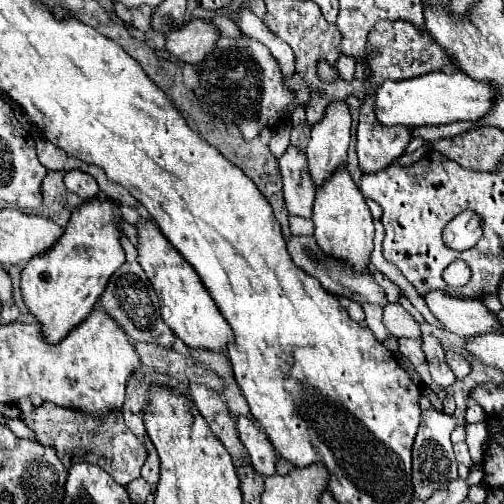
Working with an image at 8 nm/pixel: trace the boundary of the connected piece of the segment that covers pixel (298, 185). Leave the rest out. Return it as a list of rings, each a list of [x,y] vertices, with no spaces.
[[[288,146],[288,150],[280,156],[280,172],[284,178],[284,200],[286,208],[292,216],[310,218],[312,216],[312,196],[316,192],[316,184],[308,174],[308,158],[296,146]]]

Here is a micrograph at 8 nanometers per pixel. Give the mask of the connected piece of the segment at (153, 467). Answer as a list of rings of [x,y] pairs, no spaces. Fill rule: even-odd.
[[[144,438],[144,442],[146,442],[146,448],[148,448],[148,460],[142,466],[142,478],[148,484],[156,486],[158,484],[158,474],[160,474],[160,460],[158,460],[158,454],[154,450],[154,444],[148,438]]]

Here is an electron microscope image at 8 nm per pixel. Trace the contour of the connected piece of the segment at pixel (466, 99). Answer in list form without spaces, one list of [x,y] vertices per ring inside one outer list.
[[[428,72],[402,82],[384,82],[376,90],[376,116],[378,122],[386,126],[404,124],[410,128],[418,126],[440,126],[452,122],[478,122],[484,118],[494,104],[494,86],[492,82],[474,80],[464,72]]]

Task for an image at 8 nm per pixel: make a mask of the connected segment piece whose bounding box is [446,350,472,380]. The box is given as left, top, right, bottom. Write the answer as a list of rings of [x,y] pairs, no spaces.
[[[450,350],[450,352],[446,354],[446,358],[448,358],[448,364],[452,366],[452,370],[454,370],[454,374],[456,374],[458,380],[462,380],[464,376],[470,374],[472,364],[470,364],[470,360],[468,360],[466,356],[462,356],[460,352],[452,352],[452,350]]]

